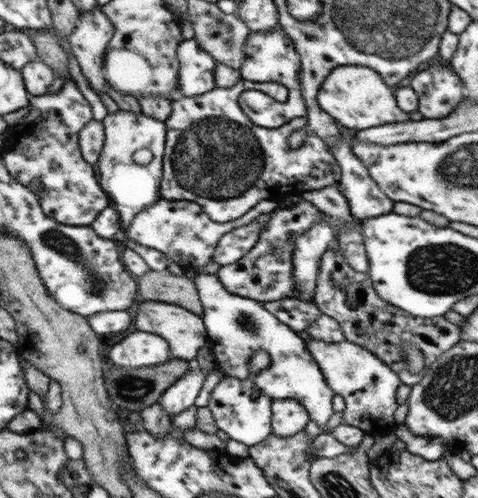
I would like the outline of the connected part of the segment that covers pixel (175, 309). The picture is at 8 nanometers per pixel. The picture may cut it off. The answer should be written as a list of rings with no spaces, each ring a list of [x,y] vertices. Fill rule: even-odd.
[[[142,301],[133,316],[138,331],[152,333],[167,340],[170,354],[180,360],[188,362],[196,360],[199,349],[209,344],[208,330],[202,316],[190,312],[190,309],[182,308],[181,305],[168,304],[164,301]]]

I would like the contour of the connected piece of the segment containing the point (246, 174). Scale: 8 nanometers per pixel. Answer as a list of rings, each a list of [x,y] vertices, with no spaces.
[[[240,79],[230,88],[216,87],[200,96],[172,100],[172,112],[165,120],[165,124],[170,124],[170,144],[165,144],[166,180],[161,180],[162,199],[196,201],[214,221],[222,223],[240,218],[261,200],[271,200],[276,192],[301,194],[334,185],[340,180],[340,167],[319,136],[309,132],[300,148],[289,146],[287,138],[290,134],[308,125],[306,116],[294,117],[278,128],[262,128],[254,124],[241,108],[240,96],[244,91],[268,95],[278,103],[286,102],[288,96],[288,89],[282,84]]]

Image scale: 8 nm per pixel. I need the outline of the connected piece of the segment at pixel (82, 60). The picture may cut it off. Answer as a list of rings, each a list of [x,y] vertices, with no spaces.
[[[100,6],[92,12],[80,12],[78,26],[68,38],[72,53],[79,62],[82,74],[91,88],[99,95],[109,87],[101,73],[108,41],[113,37],[114,26],[110,24]]]

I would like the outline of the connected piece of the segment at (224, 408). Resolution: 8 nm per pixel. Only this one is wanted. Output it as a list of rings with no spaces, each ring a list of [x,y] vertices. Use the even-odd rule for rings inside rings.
[[[224,376],[224,380],[218,382],[212,390],[207,407],[212,411],[219,430],[225,432],[230,439],[251,447],[263,443],[272,432],[271,402],[252,382]]]

